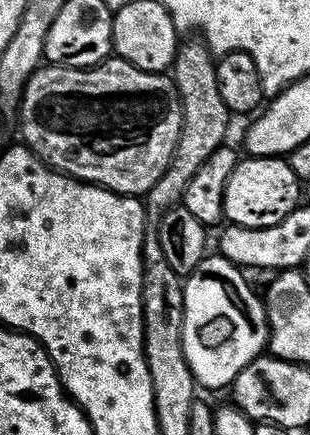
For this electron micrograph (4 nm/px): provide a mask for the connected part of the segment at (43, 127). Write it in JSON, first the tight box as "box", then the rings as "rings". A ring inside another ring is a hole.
{"box":[17,58,183,197],"rings":[[[108,58],[94,64],[91,68],[61,68],[58,66],[41,66],[33,75],[27,79],[26,86],[23,87],[23,99],[19,105],[17,120],[23,123],[23,128],[27,131],[25,143],[31,149],[34,156],[49,168],[54,168],[57,172],[65,172],[89,184],[97,184],[100,188],[108,188],[110,192],[118,192],[120,196],[142,197],[151,189],[153,182],[165,174],[165,166],[169,166],[169,158],[173,158],[173,150],[177,146],[177,138],[181,134],[181,122],[183,121],[183,111],[179,95],[175,89],[175,81],[170,75],[161,72],[146,72],[137,66],[133,66],[128,60],[118,60]]]}

